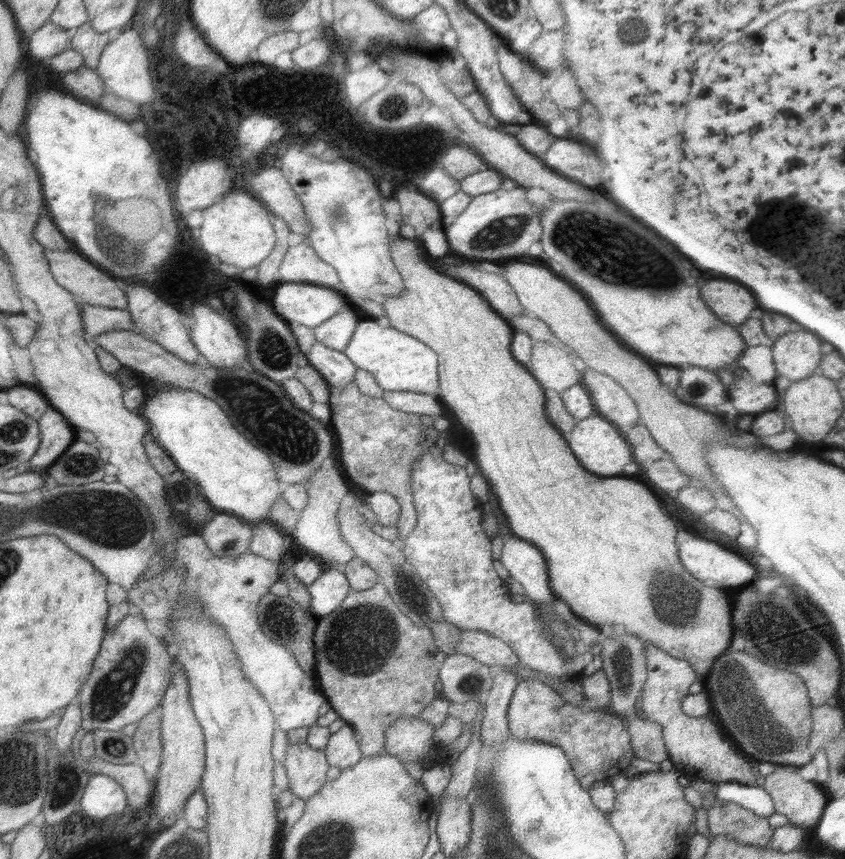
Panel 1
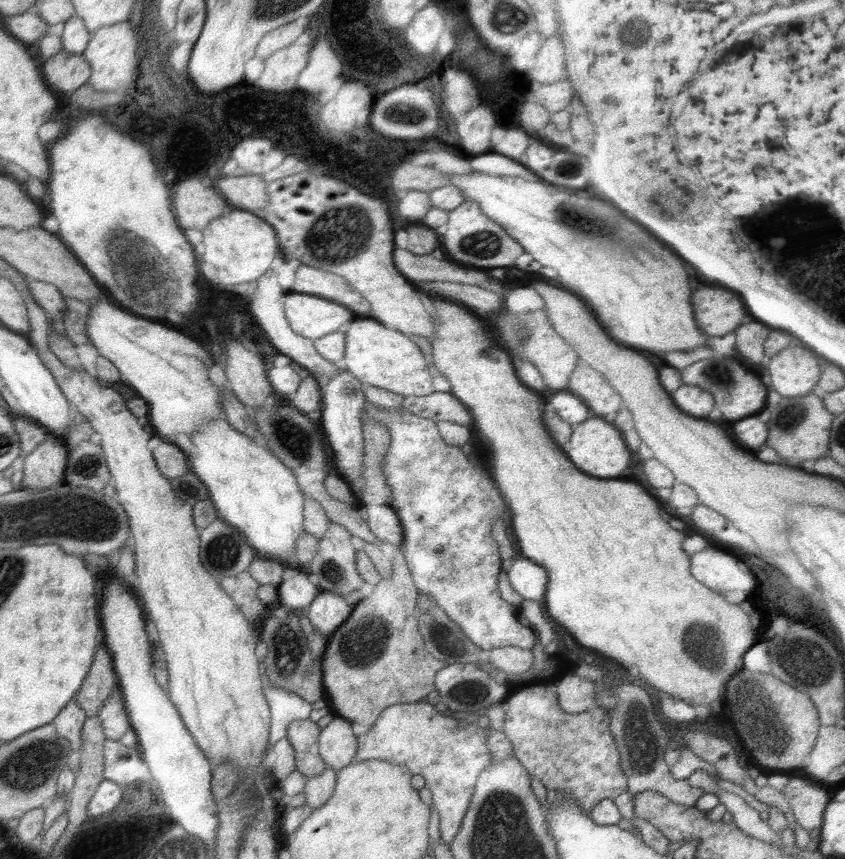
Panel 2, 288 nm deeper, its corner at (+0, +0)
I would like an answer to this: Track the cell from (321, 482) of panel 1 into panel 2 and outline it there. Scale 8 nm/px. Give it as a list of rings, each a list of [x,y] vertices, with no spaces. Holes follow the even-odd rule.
[[[331,522],[327,534],[323,538],[317,538],[319,540],[319,552],[317,556],[313,558],[313,562],[309,562],[303,570],[313,578],[315,586],[321,590],[321,592],[333,592],[335,596],[343,598],[347,602],[347,606],[355,606],[357,604],[357,598],[353,596],[353,592],[361,590],[361,586],[365,584],[365,580],[359,576],[357,572],[357,550],[351,546],[351,532],[347,532],[341,524],[335,524]]]

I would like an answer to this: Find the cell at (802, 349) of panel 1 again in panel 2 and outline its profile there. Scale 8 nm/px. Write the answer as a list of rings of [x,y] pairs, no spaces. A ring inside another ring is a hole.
[[[789,346],[777,352],[773,358],[769,358],[765,372],[771,378],[771,388],[781,396],[781,398],[797,398],[797,396],[807,396],[811,394],[821,378],[821,366],[815,354],[811,354],[807,348],[801,346]]]

